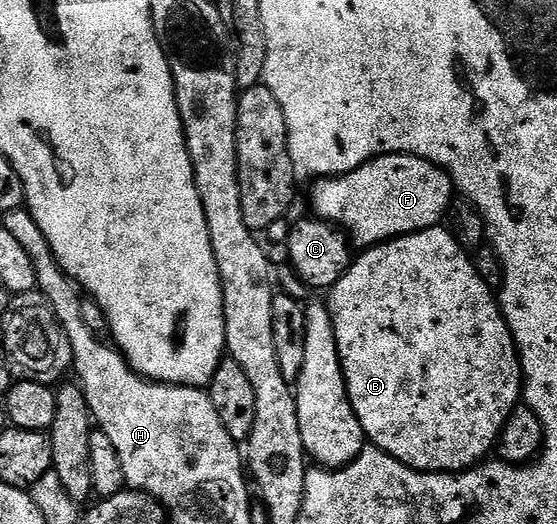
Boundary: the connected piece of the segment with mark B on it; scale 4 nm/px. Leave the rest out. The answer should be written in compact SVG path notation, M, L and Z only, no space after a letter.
M443 226L410 232L407 236L398 236L395 240L376 244L360 252L363 253L360 256L358 253L352 259L347 273L330 289L328 296L331 297L326 297L325 303L333 318L349 402L361 422L364 437L374 447L388 452L405 466L419 472L463 472L466 468L474 468L488 459L494 449L495 439L501 434L509 414L520 403L523 395L523 368L519 364L519 351L515 349L515 340L511 336L507 319L503 317L496 293L477 274L475 261L468 249L462 248L455 239L455 233Z

